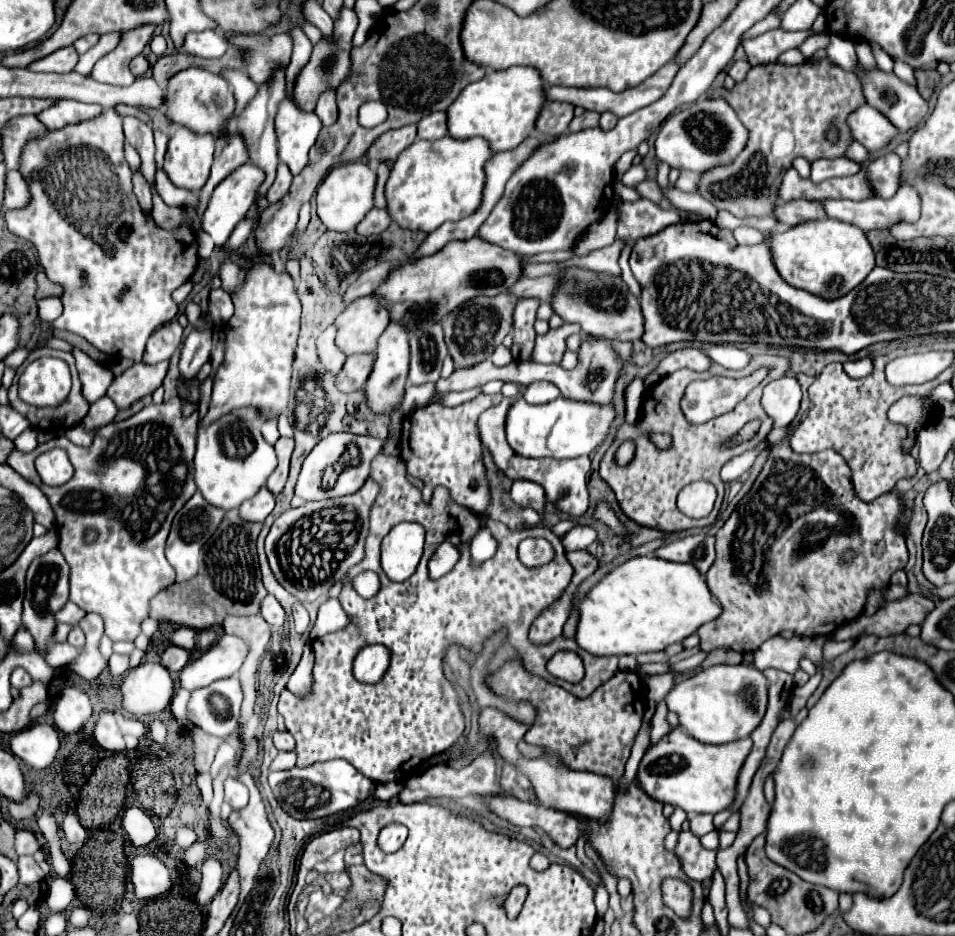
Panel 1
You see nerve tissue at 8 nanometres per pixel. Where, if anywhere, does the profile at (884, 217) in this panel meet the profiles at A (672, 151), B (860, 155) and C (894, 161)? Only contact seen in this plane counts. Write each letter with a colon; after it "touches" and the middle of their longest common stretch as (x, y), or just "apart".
A: apart
B: apart
C: touches (892, 196)

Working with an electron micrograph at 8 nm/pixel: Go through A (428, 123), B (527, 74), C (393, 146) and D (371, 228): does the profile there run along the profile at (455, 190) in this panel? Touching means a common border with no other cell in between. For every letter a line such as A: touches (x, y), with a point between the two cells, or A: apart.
A: touches (432, 139)
B: touches (473, 137)
C: touches (405, 149)
D: touches (390, 216)

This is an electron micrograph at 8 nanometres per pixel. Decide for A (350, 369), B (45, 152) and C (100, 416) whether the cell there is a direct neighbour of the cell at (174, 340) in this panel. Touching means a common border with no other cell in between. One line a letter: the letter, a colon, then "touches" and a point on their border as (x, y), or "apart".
A: apart
B: touches (151, 335)
C: apart

